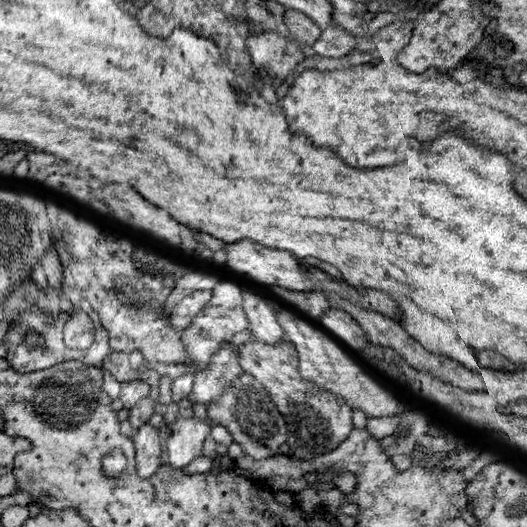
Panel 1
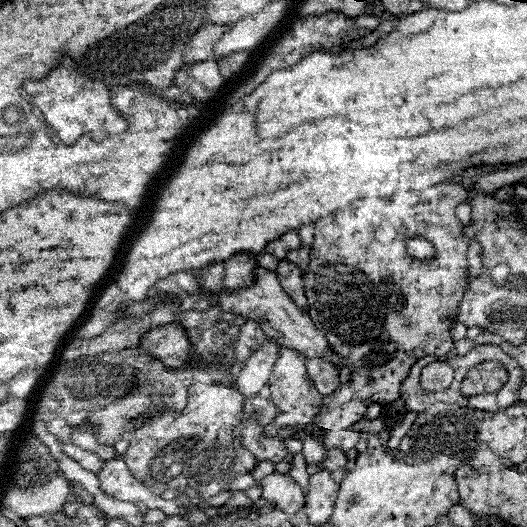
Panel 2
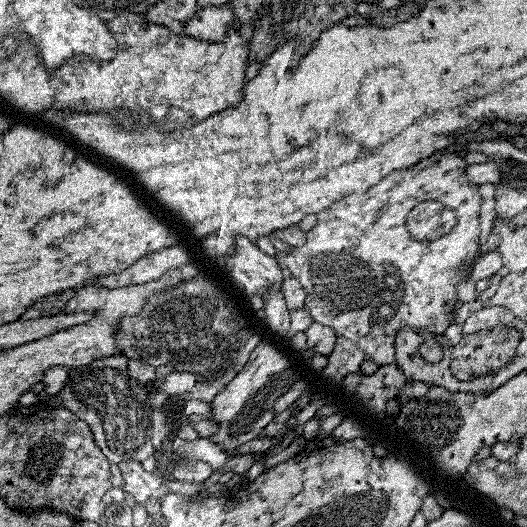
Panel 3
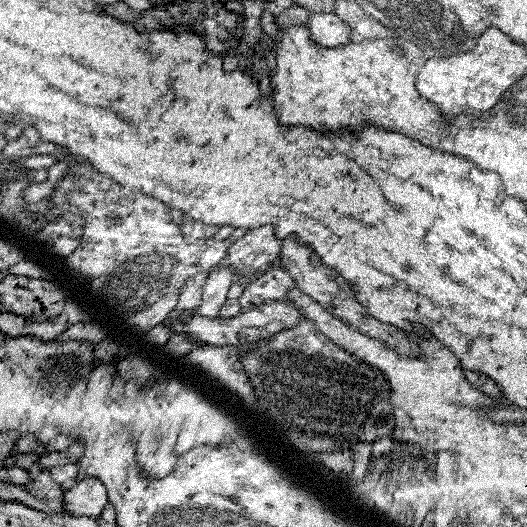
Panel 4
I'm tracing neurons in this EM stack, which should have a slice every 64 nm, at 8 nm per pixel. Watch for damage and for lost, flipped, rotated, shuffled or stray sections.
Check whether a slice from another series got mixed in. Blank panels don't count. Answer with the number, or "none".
none

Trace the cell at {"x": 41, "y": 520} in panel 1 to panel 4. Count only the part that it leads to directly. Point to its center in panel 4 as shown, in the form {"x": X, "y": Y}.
{"x": 89, "y": 497}

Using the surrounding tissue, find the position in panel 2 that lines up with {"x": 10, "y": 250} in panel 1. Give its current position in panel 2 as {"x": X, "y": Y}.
{"x": 496, "y": 326}

